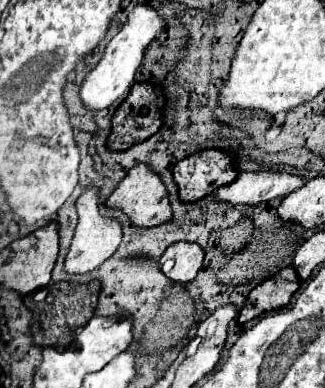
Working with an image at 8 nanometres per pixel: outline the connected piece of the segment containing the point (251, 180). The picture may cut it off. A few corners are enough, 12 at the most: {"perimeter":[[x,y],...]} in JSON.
{"perimeter":[[283,170],[241,172],[215,194],[255,206],[305,186]]}

